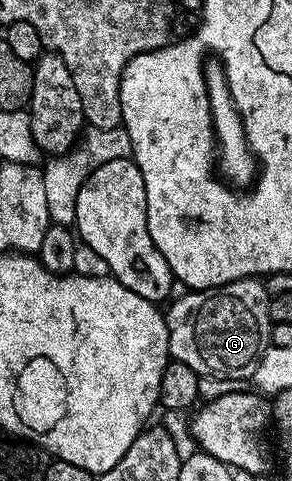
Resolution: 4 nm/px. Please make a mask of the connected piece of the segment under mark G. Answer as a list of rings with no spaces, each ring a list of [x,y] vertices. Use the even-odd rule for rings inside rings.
[[[248,276],[229,285],[219,285],[216,289],[188,291],[185,294],[185,297],[177,296],[166,309],[171,360],[186,363],[186,367],[190,367],[200,378],[216,377],[233,383],[244,381],[247,377],[248,380],[255,378],[258,363],[272,345],[273,323],[267,284]]]

